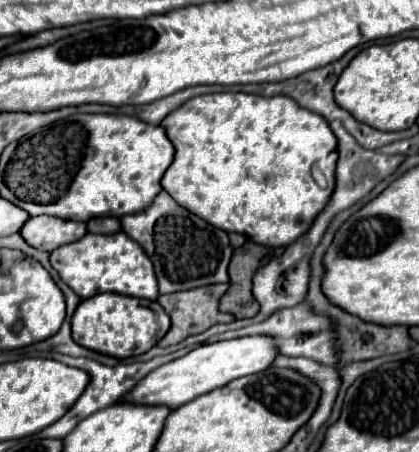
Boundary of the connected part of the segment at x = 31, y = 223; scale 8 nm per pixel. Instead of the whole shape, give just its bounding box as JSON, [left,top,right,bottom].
[21,215,87,251]

